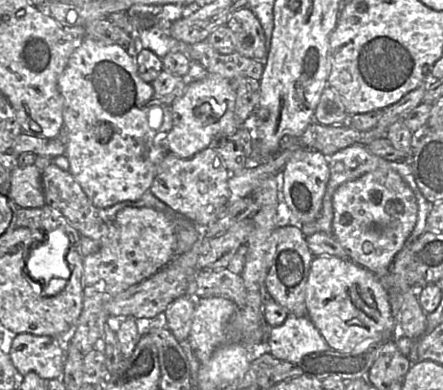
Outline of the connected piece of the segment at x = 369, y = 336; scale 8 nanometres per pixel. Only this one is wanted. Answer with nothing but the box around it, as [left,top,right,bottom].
[306,255,398,353]

